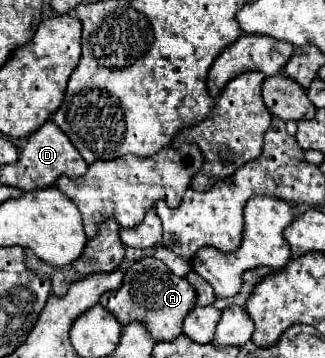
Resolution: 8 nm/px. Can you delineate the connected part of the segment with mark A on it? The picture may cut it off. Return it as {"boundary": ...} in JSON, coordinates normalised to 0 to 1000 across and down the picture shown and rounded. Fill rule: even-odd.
{"boundary":[[[440,715],[422,732],[385,737],[372,804],[323,816],[305,849],[335,866],[372,911],[434,899],[477,955],[526,955],[563,927],[563,894],[600,860],[600,810],[569,777],[538,771],[495,726]]]}

